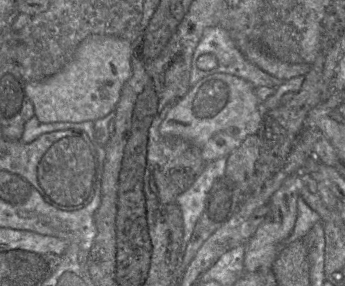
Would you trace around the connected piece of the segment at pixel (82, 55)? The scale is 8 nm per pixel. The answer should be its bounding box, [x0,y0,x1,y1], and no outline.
[25,35,131,125]

